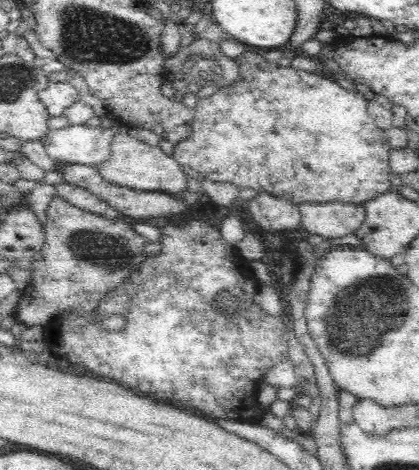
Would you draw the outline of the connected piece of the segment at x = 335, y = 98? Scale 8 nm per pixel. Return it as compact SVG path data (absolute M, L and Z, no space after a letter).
M245 51L241 56L236 58L239 63L240 81L234 84L234 87L220 89L217 93L198 99L194 111L194 122L192 133L188 139L175 145L173 157L180 166L190 167L196 170L206 179L212 181L227 181L233 183L238 189L256 189L261 193L272 193L282 197L294 204L315 202L324 203L328 201L340 201L344 203L364 203L369 199L374 199L378 194L386 193L392 188L390 184L391 168L389 165L390 145L386 140L385 131L379 129L374 124L374 119L368 112L368 101L360 93L347 91L338 85L332 77L327 74L316 74L303 70L296 70L287 67L280 67L276 62L268 62L256 52Z

